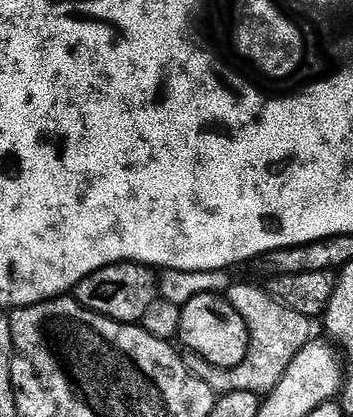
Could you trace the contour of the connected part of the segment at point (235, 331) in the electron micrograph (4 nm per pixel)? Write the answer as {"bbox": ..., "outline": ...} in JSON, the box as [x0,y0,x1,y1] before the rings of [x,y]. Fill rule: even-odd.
{"bbox":[178,293,251,370],"outline":[[[222,293],[193,296],[181,307],[181,324],[179,325],[178,341],[183,341],[182,349],[194,357],[204,358],[211,366],[222,370],[237,368],[245,360],[249,352],[251,337],[247,327],[247,319]]]}

